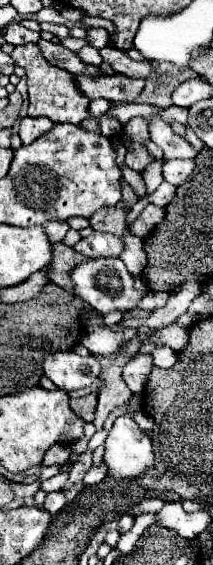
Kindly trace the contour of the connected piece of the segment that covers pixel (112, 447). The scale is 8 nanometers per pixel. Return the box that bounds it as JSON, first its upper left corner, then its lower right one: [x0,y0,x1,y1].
[104,396,156,480]

